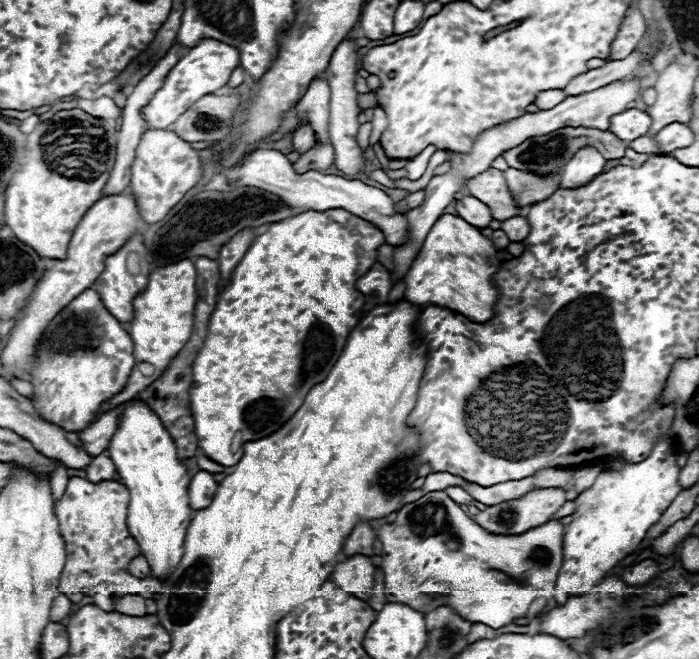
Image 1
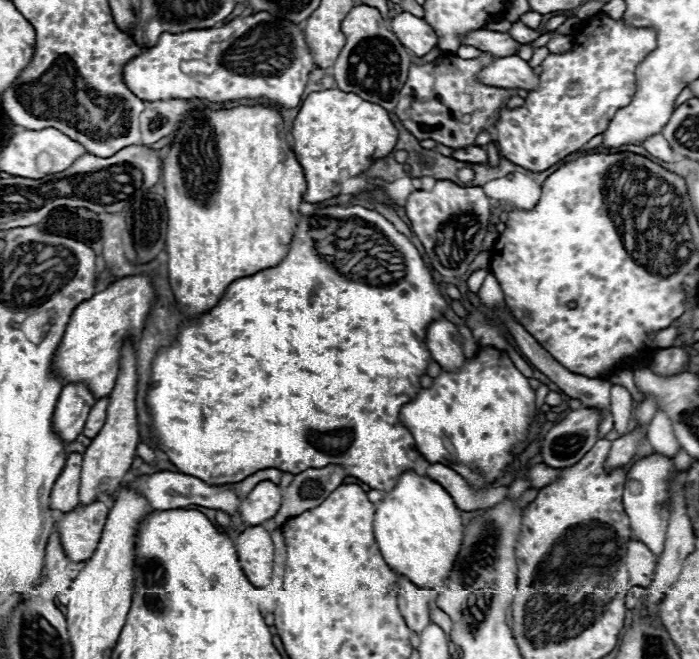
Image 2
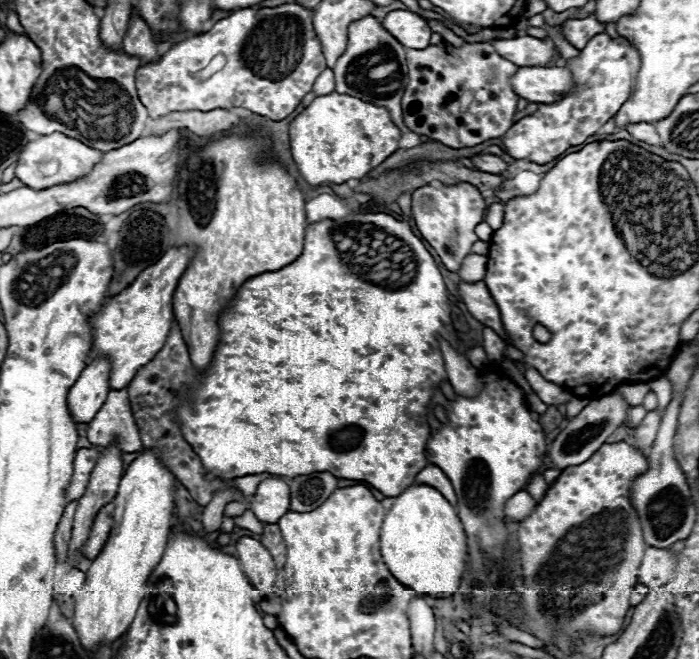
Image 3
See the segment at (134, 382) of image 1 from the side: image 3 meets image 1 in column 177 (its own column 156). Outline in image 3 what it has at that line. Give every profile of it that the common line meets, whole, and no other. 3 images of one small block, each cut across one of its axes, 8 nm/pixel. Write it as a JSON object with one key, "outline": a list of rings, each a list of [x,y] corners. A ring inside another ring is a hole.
{"outline":[[[190,246],[170,248],[156,264],[142,270],[140,276],[118,296],[106,298],[102,310],[92,318],[92,330],[94,330],[92,356],[96,354],[110,356],[112,390],[126,388],[134,380],[138,370],[146,366],[166,344],[166,336],[170,334],[172,320],[174,320],[172,296],[178,286],[178,280],[186,272],[192,258],[194,258],[194,248]]]}

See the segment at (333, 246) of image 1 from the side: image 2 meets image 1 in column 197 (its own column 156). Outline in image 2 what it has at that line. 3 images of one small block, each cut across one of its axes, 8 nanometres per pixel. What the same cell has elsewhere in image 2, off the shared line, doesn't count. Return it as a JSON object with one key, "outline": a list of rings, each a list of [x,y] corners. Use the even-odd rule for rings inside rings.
{"outline":[[[332,206],[332,208],[322,208],[314,216],[300,218],[288,256],[278,266],[234,280],[212,310],[202,314],[196,322],[184,320],[176,342],[168,348],[162,348],[154,358],[152,384],[146,396],[146,404],[152,416],[154,436],[160,438],[162,452],[166,452],[170,462],[174,462],[180,472],[198,476],[200,480],[206,480],[206,484],[228,484],[228,482],[240,482],[246,476],[266,468],[278,468],[282,472],[298,474],[308,468],[324,468],[328,464],[340,464],[344,466],[348,476],[362,480],[370,488],[390,492],[396,486],[398,476],[402,472],[416,468],[420,452],[416,450],[410,430],[400,422],[398,416],[400,408],[410,400],[414,400],[414,396],[418,394],[416,390],[420,390],[420,376],[426,374],[426,368],[432,360],[424,344],[426,338],[424,332],[430,322],[444,316],[446,300],[440,294],[438,286],[434,284],[434,278],[424,258],[420,256],[418,248],[402,232],[398,232],[394,224],[388,222],[380,212],[362,206],[346,206],[346,208]]]}

